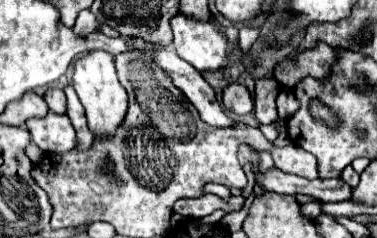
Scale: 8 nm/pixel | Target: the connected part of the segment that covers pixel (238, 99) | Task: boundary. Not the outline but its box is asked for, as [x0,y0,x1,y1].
[223,82,253,114]

